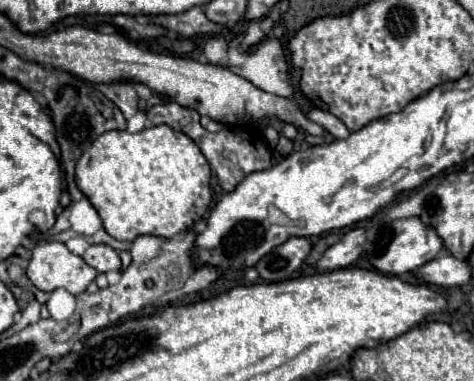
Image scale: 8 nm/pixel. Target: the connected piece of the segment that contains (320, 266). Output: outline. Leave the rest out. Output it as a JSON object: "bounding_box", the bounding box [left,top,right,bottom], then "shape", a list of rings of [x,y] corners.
{"bounding_box":[315,228,365,272],"shape":[[[355,228],[355,230],[347,232],[337,244],[327,248],[327,252],[315,264],[315,270],[317,272],[331,272],[331,270],[351,266],[361,256],[363,244],[365,244],[365,230],[363,228]]]}

